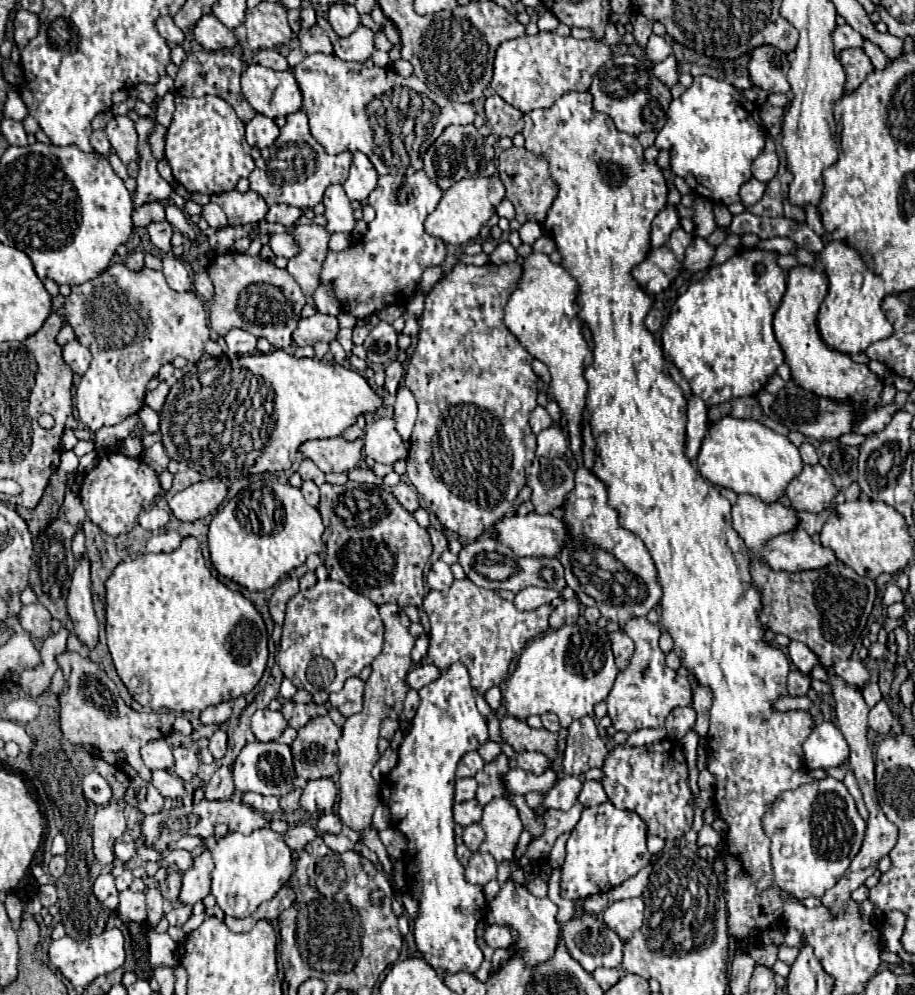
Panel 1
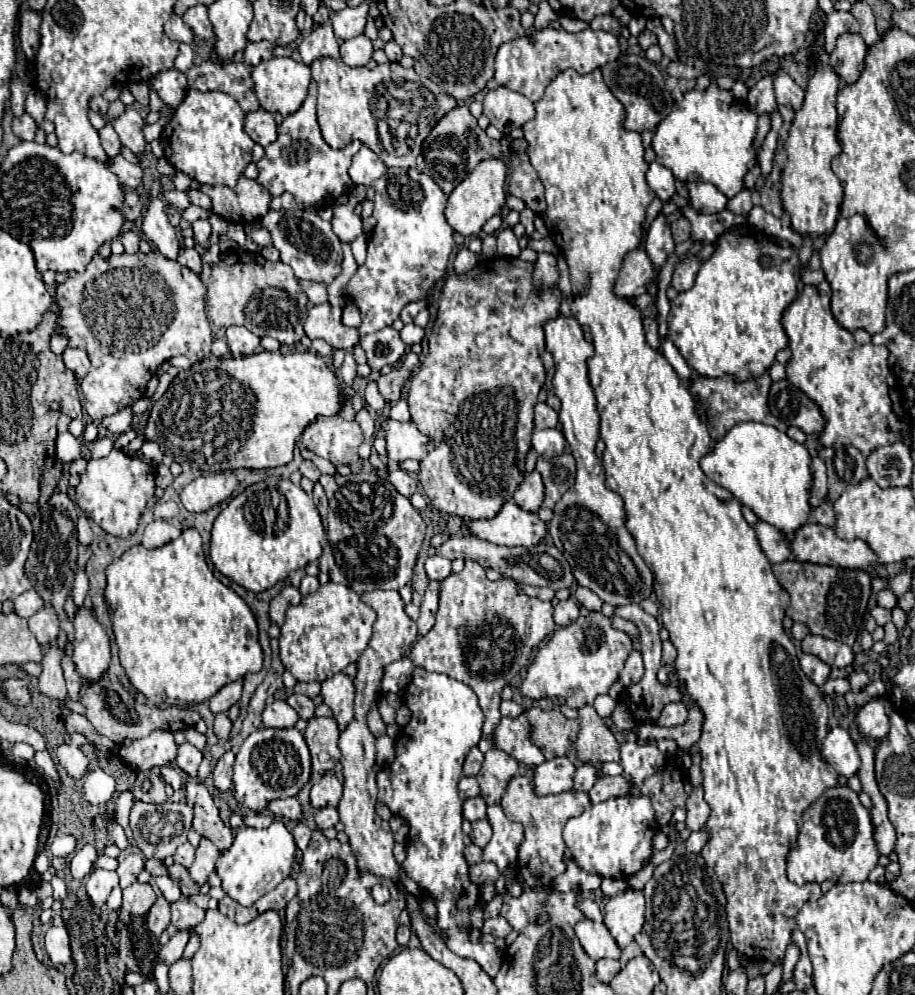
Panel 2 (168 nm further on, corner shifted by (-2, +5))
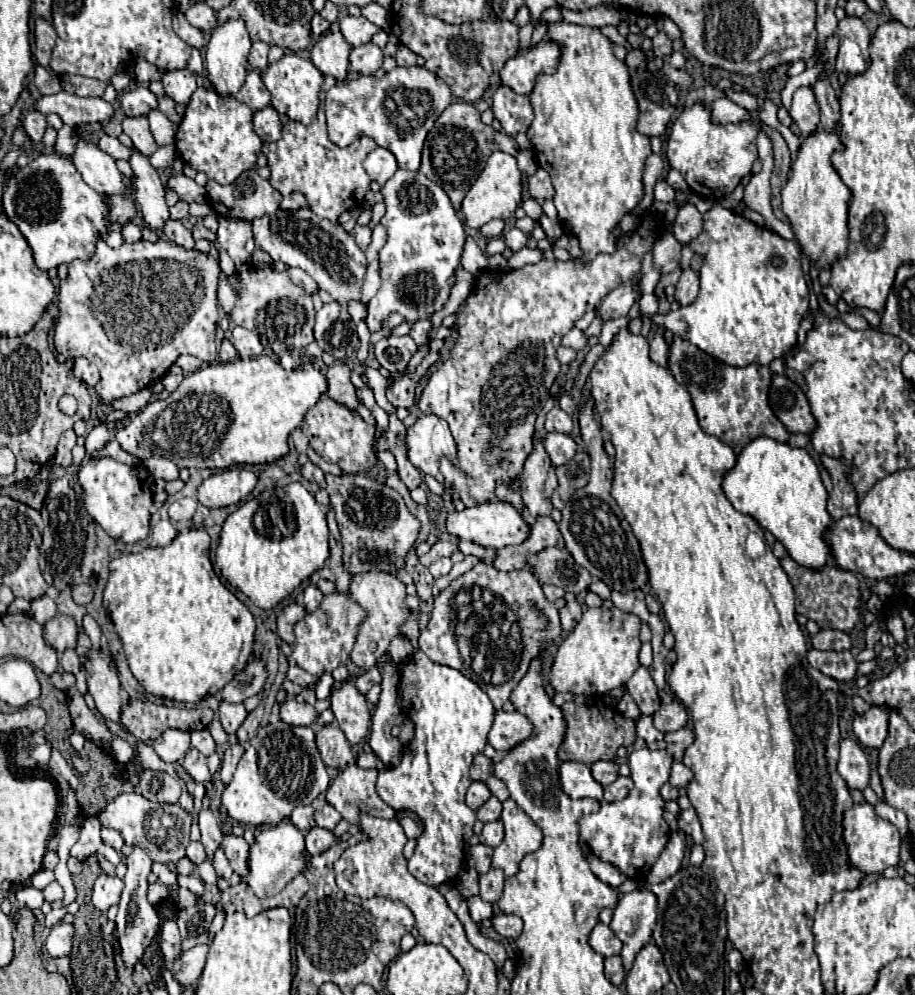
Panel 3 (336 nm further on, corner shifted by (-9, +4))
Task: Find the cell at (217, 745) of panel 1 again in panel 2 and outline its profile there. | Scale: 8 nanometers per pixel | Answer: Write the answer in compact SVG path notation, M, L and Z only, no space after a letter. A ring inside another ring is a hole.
M223 713L215 715L215 735L217 735L217 739L227 741L229 731L231 731L231 721L227 719L227 715L223 715Z

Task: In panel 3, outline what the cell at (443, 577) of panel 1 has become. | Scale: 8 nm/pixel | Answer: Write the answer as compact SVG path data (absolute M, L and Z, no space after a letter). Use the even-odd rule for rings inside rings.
M440 558L430 566L430 572L432 572L434 578L440 578L440 576L446 576L450 572L450 568L452 568L452 560L450 558Z

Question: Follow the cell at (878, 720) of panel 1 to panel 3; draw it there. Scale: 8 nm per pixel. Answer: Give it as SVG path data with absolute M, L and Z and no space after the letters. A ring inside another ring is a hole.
M872 706L866 714L854 718L852 732L862 746L880 748L888 736L888 712Z

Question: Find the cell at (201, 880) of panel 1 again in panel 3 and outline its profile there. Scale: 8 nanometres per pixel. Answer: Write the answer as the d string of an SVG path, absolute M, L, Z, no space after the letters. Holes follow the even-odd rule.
M210 808L200 810L200 832L202 832L202 844L206 848L208 858L212 860L216 848L222 842L222 830L220 830L220 818L218 812L212 812Z

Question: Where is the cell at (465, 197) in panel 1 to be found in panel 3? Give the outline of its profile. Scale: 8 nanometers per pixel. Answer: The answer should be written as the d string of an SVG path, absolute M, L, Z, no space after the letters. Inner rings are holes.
M492 152L492 156L486 162L486 168L468 190L460 212L470 228L480 228L482 224L494 218L508 220L514 214L514 210L520 206L520 202L522 202L522 172L516 164L516 158L506 152Z

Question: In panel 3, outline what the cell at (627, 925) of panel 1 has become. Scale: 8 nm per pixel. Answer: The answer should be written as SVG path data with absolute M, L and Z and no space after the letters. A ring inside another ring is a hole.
M634 890L618 900L610 928L622 940L622 964L628 972L640 948L652 940L658 900L650 890Z

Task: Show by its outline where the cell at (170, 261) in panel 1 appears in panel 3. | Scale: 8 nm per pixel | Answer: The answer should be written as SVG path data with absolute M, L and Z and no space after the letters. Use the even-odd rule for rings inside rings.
M134 150L130 156L130 166L134 174L134 186L136 186L136 202L142 210L142 216L146 224L152 230L162 230L164 222L168 220L170 212L164 202L164 184L156 172L156 168L150 164L150 158L142 152Z

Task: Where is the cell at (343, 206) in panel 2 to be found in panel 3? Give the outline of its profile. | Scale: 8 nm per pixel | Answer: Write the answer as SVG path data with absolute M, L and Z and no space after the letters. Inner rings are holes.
M354 226L352 238L356 240L356 244L358 244L360 250L366 250L366 248L368 248L368 244L370 244L370 234L372 234L372 230L370 230L368 226Z

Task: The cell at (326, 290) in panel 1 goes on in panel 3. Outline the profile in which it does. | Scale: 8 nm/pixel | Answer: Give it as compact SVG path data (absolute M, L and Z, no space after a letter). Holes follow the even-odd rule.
M288 268L288 272L290 272L290 280L292 280L294 284L302 286L308 294L312 294L312 292L316 292L316 290L318 290L316 282L314 282L306 272L302 272L300 268Z

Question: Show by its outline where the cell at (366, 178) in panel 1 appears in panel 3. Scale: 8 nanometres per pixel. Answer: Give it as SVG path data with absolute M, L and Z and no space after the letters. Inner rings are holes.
M378 146L366 156L364 168L366 168L366 174L370 176L370 180L376 180L382 186L394 176L394 172L398 170L398 164L390 150Z

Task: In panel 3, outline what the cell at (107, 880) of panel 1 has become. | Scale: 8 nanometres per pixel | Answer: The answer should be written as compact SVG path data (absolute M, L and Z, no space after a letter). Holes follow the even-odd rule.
M102 874L96 884L94 884L94 892L92 892L92 904L98 910L108 910L112 904L120 902L120 894L122 894L124 882L118 876L106 876Z

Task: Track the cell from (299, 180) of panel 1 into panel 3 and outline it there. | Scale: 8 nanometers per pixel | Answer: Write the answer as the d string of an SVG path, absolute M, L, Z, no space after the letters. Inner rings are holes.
M332 76L324 78L322 94L320 94L320 108L316 122L306 126L300 122L288 122L282 130L282 138L270 144L262 146L262 152L268 158L268 166L272 170L270 184L282 194L288 196L292 192L302 192L308 200L310 210L316 216L328 218L330 222L338 222L338 216L346 210L358 208L364 202L364 196L370 186L370 178L362 166L364 158L376 148L376 142L362 136L352 146L338 148L334 142L330 142L326 134L326 118L324 118L324 92L330 90L339 82Z

